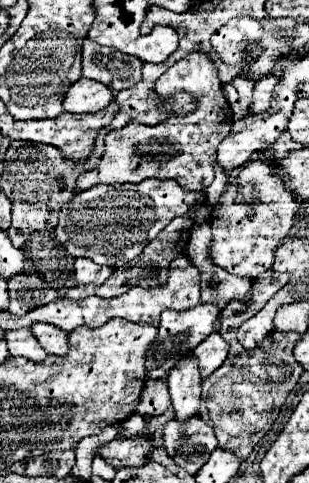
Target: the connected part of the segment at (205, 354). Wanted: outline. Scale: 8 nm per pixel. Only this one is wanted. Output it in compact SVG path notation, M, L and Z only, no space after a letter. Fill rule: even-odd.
M211 333L203 343L199 343L191 355L199 361L201 377L209 377L217 367L221 367L227 357L227 351L229 345L223 341L219 333Z

